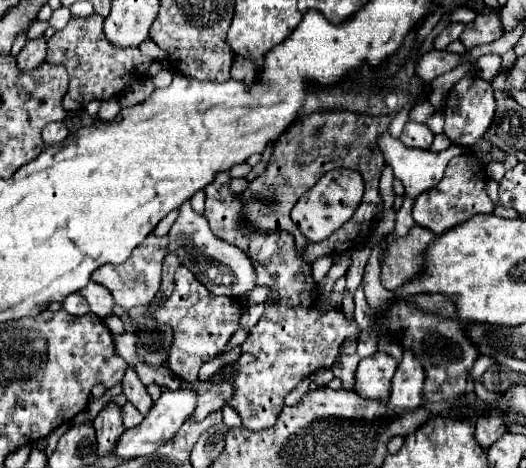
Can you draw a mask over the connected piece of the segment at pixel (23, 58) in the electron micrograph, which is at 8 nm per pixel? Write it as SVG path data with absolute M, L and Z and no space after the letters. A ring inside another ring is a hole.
M44 38L26 42L26 46L22 48L22 52L16 56L18 70L20 72L30 72L36 66L40 66L44 62L44 58L46 58L46 50L48 48L46 48L46 40Z

